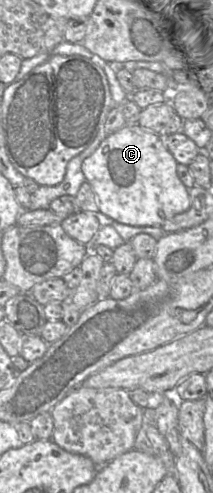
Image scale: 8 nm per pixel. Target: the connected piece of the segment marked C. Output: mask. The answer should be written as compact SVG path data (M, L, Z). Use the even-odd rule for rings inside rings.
M125 125L107 136L82 163L82 172L98 200L99 211L116 222L132 226L162 226L190 208L189 189L177 174L178 163L164 144L164 138L138 125Z

